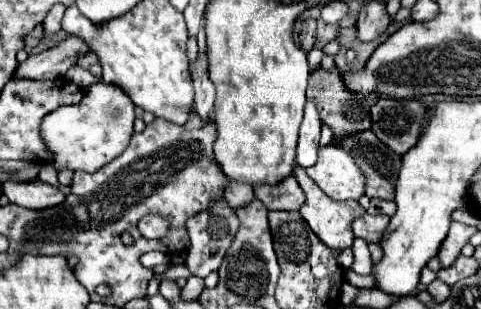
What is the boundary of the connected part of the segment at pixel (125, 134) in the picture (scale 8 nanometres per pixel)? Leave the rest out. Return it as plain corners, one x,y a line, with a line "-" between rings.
98,81
90,85
84,93
84,99
76,105
64,105
48,115
42,123
42,139
46,141
48,149
54,153
54,167
56,169
72,169
72,171
96,171
116,159
126,147
128,139
134,133
134,107
132,99
112,87
112,83

